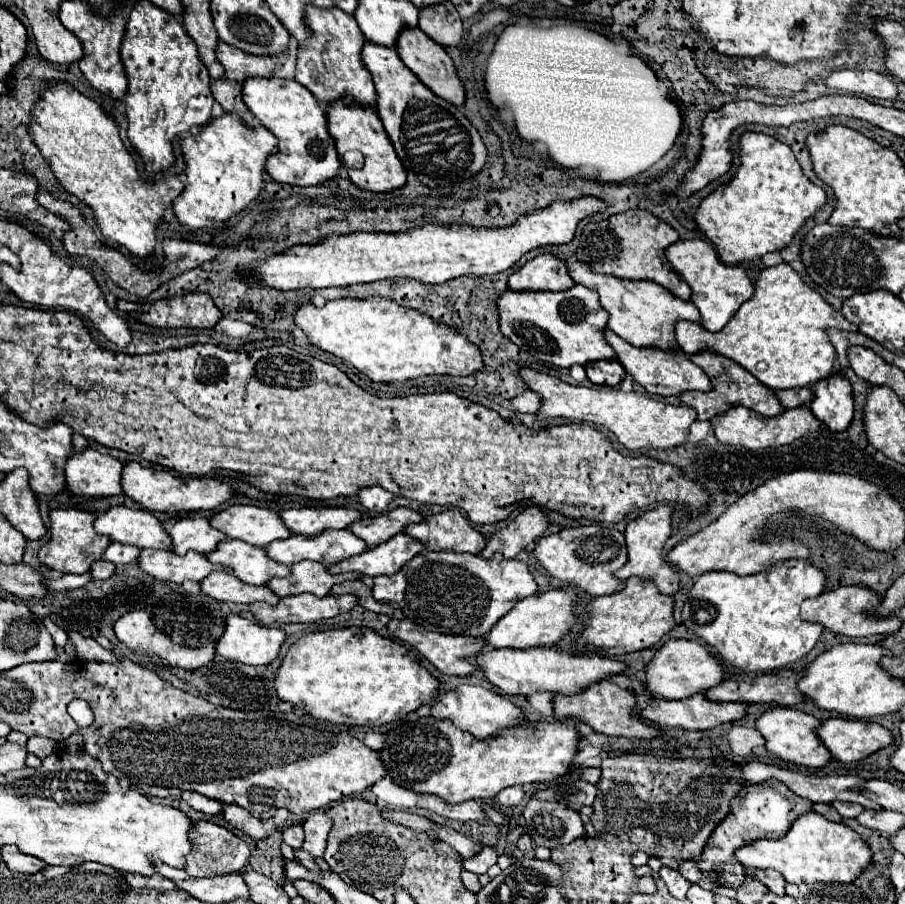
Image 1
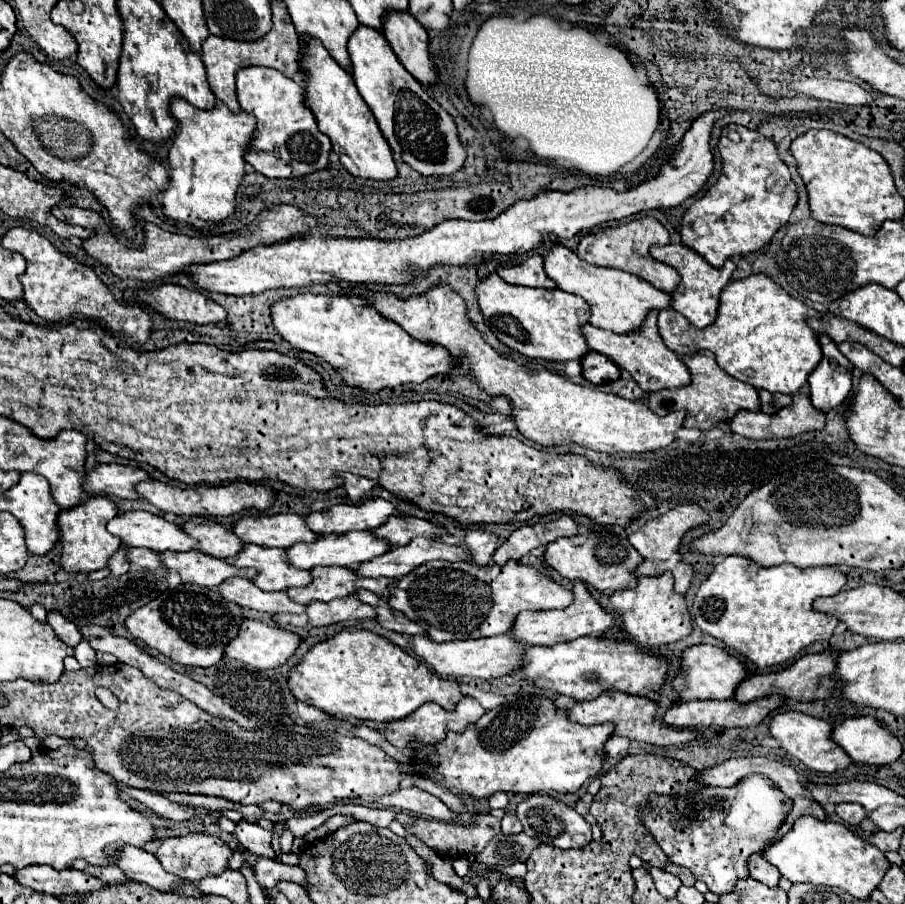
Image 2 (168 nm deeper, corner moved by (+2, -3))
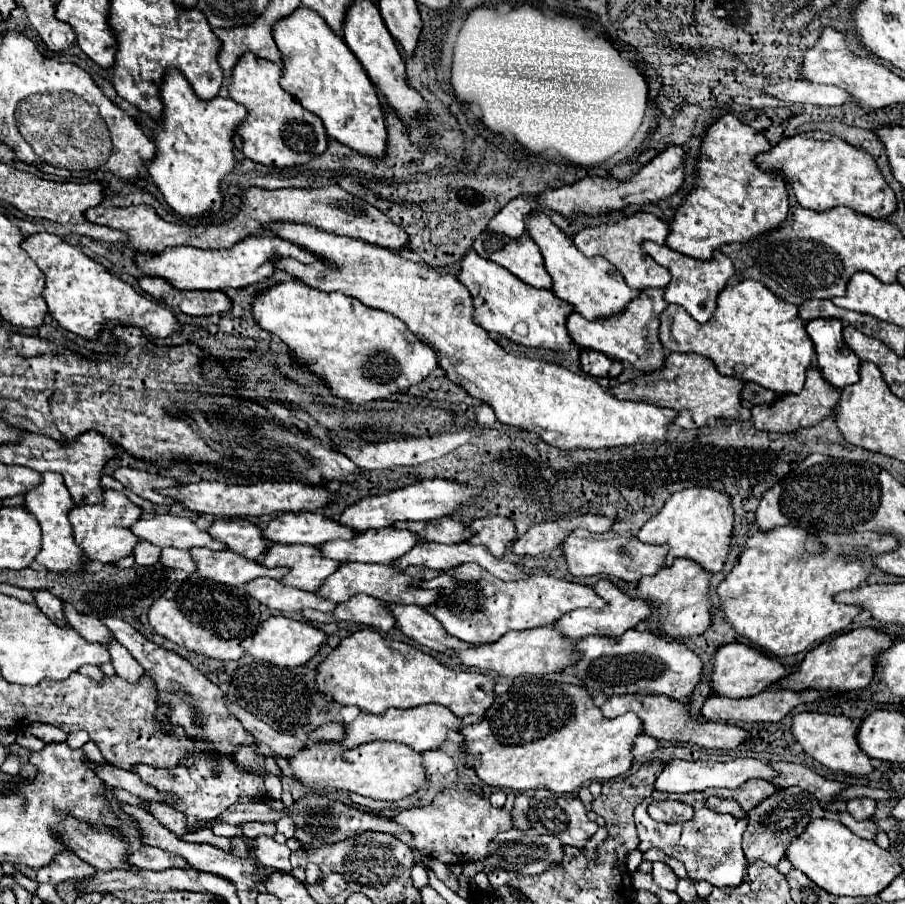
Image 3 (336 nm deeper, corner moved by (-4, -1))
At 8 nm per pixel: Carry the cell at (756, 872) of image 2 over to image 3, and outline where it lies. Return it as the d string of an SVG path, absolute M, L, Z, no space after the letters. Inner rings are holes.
M790 786L790 788L778 790L778 794L766 798L748 816L750 824L748 824L748 830L746 830L744 840L742 840L742 848L744 848L746 860L750 864L764 862L768 866L778 866L778 862L784 858L792 838L796 834L800 834L806 828L806 824L810 820L818 818L818 816L824 816L824 810L822 810L818 800L810 792L800 790L798 786Z

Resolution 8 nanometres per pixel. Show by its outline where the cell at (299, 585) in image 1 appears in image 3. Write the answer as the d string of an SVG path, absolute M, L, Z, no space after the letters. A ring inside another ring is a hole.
M342 564L332 576L324 580L324 584L318 588L318 596L332 600L332 602L346 602L354 594L368 594L374 596L382 602L394 602L394 604L418 604L426 606L426 602L434 602L434 590L422 590L418 582L430 580L438 574L436 570L426 570L426 568L406 568L406 570L394 570L392 566L386 564Z

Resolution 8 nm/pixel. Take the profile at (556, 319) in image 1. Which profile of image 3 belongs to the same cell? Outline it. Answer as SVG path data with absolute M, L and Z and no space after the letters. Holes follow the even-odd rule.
M468 250L468 254L462 258L462 270L458 274L458 280L472 294L476 308L474 318L478 324L484 326L484 330L496 332L528 348L548 348L556 352L568 352L570 348L578 348L566 328L566 320L574 312L574 306L552 294L552 290L538 290L524 284L506 268L480 258L474 250Z

